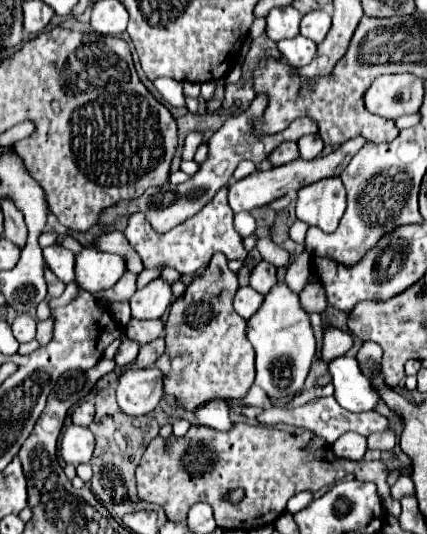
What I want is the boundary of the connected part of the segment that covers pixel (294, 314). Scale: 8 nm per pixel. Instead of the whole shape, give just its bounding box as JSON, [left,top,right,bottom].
[246,283,316,401]

